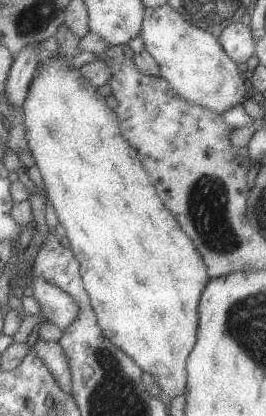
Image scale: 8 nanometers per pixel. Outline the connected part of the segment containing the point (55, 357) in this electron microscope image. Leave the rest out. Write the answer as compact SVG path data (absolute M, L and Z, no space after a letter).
M31 338L30 345L35 349L37 356L44 362L49 369L51 376L59 385L59 388L70 396L72 382L67 357L58 342L41 342Z

